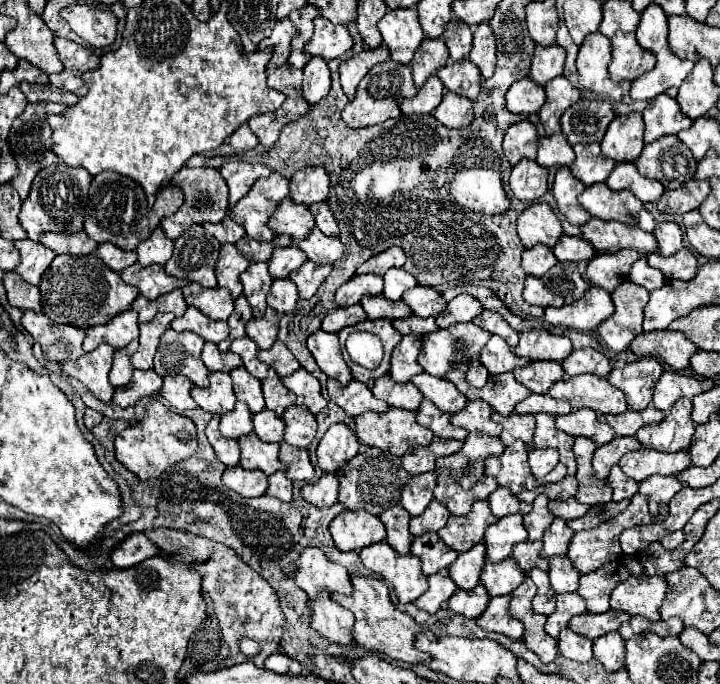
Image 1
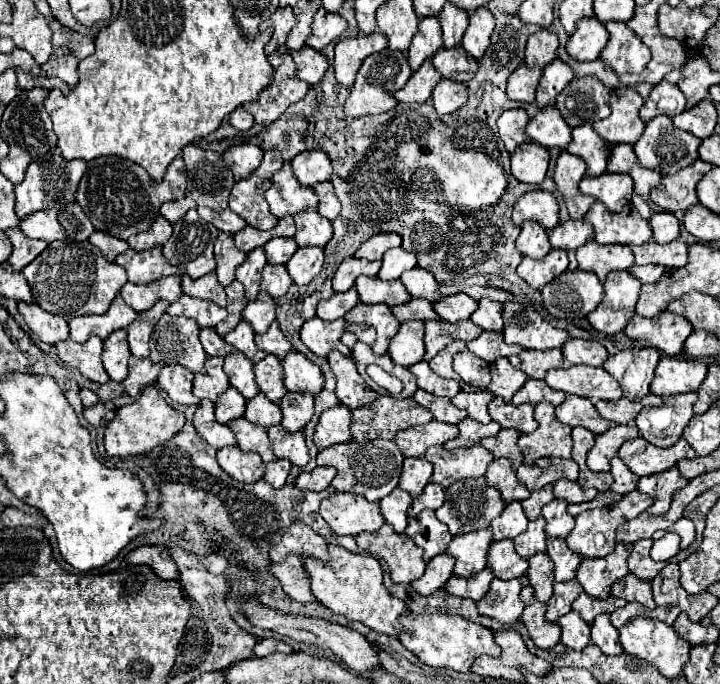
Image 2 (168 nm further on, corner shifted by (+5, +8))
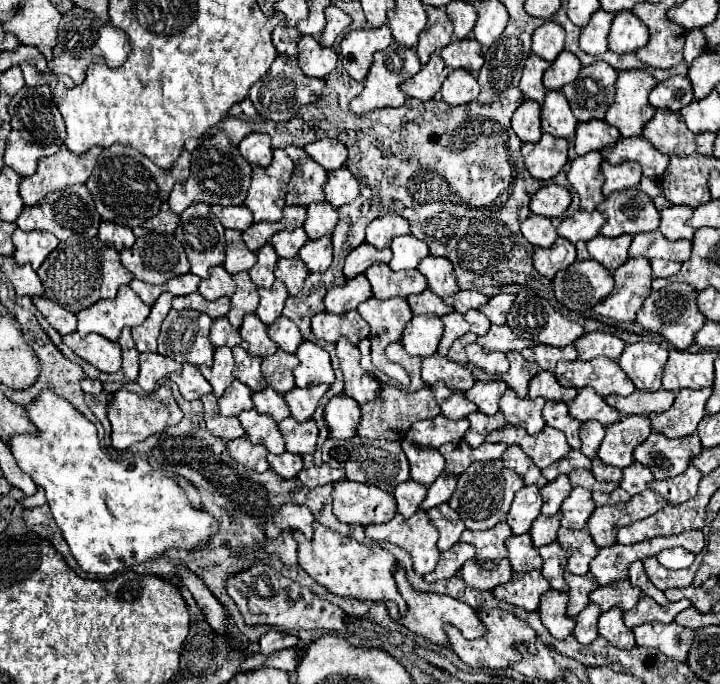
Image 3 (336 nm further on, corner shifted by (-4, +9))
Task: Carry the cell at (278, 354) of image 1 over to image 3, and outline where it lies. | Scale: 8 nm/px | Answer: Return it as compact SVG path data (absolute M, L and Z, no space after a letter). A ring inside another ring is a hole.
M284 315L278 317L272 325L268 325L268 335L286 353L294 353L298 349L298 345L302 343L302 335L300 335L296 323L292 323Z

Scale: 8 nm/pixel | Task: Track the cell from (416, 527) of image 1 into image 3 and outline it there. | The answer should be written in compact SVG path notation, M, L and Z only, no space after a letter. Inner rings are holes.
M442 473L442 475L428 487L428 495L426 495L426 499L422 501L420 509L422 509L422 511L428 511L428 509L432 509L432 507L436 507L436 505L440 505L440 503L446 503L446 501L450 499L450 495L454 493L454 489L456 489L456 477L450 477L450 475L446 475L446 473Z

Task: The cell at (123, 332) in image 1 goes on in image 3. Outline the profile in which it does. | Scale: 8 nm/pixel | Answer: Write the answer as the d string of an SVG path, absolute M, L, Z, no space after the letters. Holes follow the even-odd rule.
M124 285L120 287L116 299L100 301L98 305L92 305L78 313L78 333L80 337L86 337L88 333L98 333L110 341L118 341L122 327L138 327L148 317L148 313L150 313L150 307L144 305L140 297L128 285Z

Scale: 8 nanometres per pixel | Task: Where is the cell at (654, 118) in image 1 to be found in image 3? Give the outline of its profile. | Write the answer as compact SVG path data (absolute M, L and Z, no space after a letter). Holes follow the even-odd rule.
M670 77L654 87L650 93L650 105L656 109L680 111L694 99L688 77Z

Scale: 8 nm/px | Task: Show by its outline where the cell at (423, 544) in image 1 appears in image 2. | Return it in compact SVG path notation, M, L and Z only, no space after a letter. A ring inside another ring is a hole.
M423 510L415 518L409 518L405 534L411 536L419 548L423 548L425 562L429 562L437 554L443 554L453 538L447 526L437 520L433 510Z

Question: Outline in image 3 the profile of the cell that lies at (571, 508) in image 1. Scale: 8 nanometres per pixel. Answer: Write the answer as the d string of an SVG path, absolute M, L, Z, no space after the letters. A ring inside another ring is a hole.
M576 469L576 471L572 471L568 477L570 477L572 487L584 487L584 489L588 489L588 491L612 493L612 491L618 487L616 483L598 483L598 481L594 479L594 475L592 475L590 471L586 471L586 469Z

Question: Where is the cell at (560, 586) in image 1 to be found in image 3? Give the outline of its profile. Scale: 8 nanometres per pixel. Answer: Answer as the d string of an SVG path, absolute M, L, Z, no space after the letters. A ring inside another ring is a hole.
M560 527L558 529L558 543L568 553L566 571L570 571L574 575L586 575L590 561L598 553L596 545L592 543L592 537L590 537L588 529L574 531L574 529Z

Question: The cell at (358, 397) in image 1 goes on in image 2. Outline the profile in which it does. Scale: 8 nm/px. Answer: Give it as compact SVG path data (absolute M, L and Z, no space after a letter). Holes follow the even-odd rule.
M333 350L331 356L327 356L327 360L337 378L335 394L341 404L355 410L355 408L369 406L377 398L377 394L359 376L359 372L355 368L355 360L351 356L343 356L341 352Z

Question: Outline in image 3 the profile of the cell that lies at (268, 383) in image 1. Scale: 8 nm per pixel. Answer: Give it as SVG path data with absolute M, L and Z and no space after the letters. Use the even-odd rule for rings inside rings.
M278 349L274 355L262 359L262 375L266 383L276 391L286 395L294 387L294 369L298 365L298 359L282 349Z

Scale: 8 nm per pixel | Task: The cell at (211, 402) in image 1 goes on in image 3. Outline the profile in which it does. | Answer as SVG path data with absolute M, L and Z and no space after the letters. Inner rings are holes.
M218 347L214 351L214 365L212 367L200 367L202 375L206 377L206 381L212 385L214 395L222 397L222 393L228 389L228 385L232 385L234 375L230 373L230 361L234 365L234 357L232 351L228 347Z

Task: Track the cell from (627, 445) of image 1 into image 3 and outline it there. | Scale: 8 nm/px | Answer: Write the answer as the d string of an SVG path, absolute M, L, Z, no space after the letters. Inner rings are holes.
M624 417L616 425L606 427L606 437L602 439L602 445L598 449L598 457L606 465L614 465L618 469L624 469L632 463L632 451L636 445L648 439L652 433L648 417Z

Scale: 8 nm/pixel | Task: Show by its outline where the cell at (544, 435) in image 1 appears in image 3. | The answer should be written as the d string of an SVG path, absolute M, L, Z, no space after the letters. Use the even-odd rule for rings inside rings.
M546 401L544 409L542 409L542 417L544 417L546 425L556 427L556 429L560 429L560 431L566 435L566 439L568 439L568 443L570 443L572 449L580 449L578 429L580 429L582 423L576 421L576 419L572 419L572 417L568 415L566 403L560 403L560 401Z

